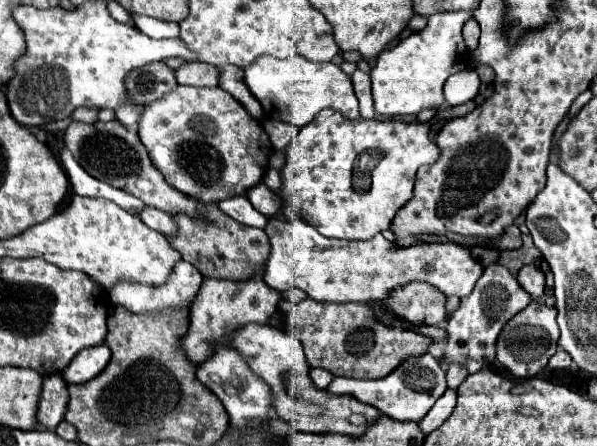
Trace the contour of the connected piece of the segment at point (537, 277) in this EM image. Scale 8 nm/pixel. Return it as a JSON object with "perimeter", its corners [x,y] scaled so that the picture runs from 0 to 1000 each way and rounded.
{"perimeter":[[[878,594],[868,608],[864,626],[874,639],[874,648],[891,661],[891,670],[908,666],[908,657],[911,657],[911,612],[898,594]]]}

